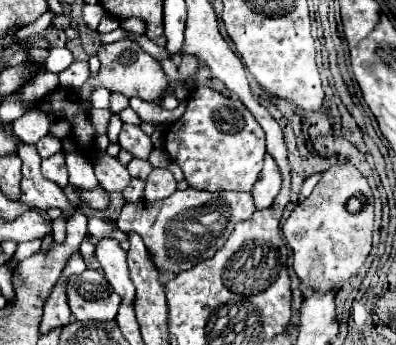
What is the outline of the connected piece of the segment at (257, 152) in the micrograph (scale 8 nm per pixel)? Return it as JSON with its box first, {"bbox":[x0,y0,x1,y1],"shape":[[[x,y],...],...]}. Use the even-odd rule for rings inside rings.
{"bbox":[164,88,266,192],"shape":[[[196,88],[190,92],[184,116],[168,126],[164,138],[170,160],[182,168],[186,182],[198,190],[248,192],[266,156],[264,130],[254,116],[236,98],[210,88]]]}

